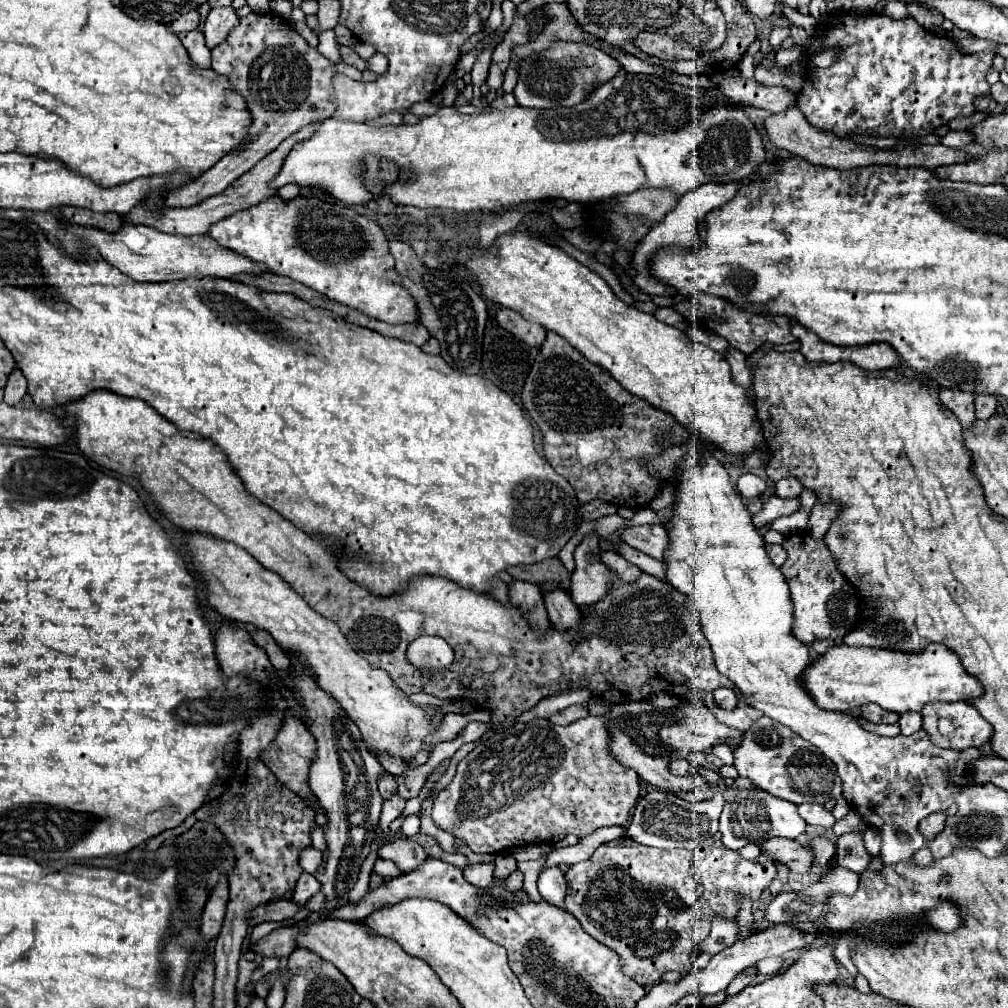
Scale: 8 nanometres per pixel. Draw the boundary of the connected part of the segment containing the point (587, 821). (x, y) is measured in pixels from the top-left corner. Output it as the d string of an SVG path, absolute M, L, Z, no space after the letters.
M600 716L582 718L570 726L554 726L544 718L518 722L510 732L490 736L458 764L448 788L434 796L432 818L442 830L464 838L472 852L500 852L526 844L556 844L568 834L582 838L602 826L626 826L628 814L640 794L640 780L634 770L624 768L608 754L608 742L606 720Z

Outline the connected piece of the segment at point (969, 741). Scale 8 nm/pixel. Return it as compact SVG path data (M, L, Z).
M958 700L958 702L932 702L932 704L924 704L920 714L922 714L922 728L928 732L930 740L940 748L966 750L972 746L980 748L990 742L992 726L968 702L962 702L962 700Z

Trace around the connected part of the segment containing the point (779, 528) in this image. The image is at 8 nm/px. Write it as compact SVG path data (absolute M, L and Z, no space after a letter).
M800 500L800 510L790 514L790 516L782 516L782 518L776 518L772 522L772 530L776 532L782 532L782 534L792 534L792 532L800 532L806 528L806 522L808 522L808 516L810 516L810 510L808 508L808 502L806 500Z

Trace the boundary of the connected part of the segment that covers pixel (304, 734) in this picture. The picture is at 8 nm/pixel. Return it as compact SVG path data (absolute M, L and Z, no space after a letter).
M288 716L288 718L282 722L282 726L280 726L276 738L272 740L272 744L270 744L264 752L260 752L260 758L262 758L264 764L276 774L276 778L278 778L284 786L288 786L290 790L294 790L302 800L308 800L308 798L312 796L312 794L310 794L310 788L308 788L308 770L310 770L310 762L312 762L314 756L316 756L314 738L312 738L312 734L306 730L304 722L302 722L300 718L296 718L296 716Z

